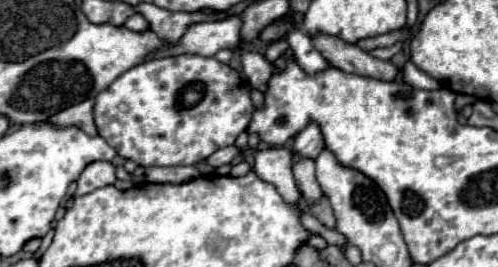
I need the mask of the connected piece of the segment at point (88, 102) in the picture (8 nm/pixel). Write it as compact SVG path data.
M85 99L77 105L71 105L63 111L59 111L59 115L51 117L51 123L59 123L59 127L75 125L75 127L81 127L83 131L87 131L89 135L97 135L97 127L93 121L93 105L95 105L95 99Z

